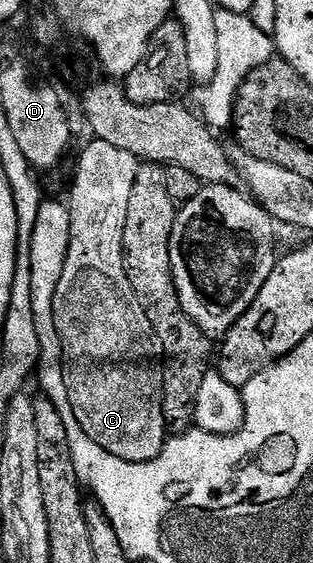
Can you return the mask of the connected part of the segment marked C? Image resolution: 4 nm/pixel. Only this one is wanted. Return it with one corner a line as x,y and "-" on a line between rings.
98,140
91,143
79,154
79,167
75,170
75,179
71,182
71,235
69,236
69,256
65,260
65,272
61,272
61,280
57,283
57,296
53,296
53,320
57,320
57,336
61,336
61,348
63,349
63,367
65,368
65,388
69,388
69,404
73,404
73,412
77,420
81,420
81,428
105,452
113,452
113,456
121,456
121,460
130,462
148,462
153,460
163,451
163,445
167,443
169,431
167,421
163,415
163,372
157,365
155,367
155,354
157,358
157,346
153,341
151,321
145,316
145,308
141,300
137,300
137,292
133,292
133,284
129,284
129,276
123,259
123,237
125,236
125,220
129,216
129,196
133,192
133,180
137,180
141,162
129,152
121,148
113,148
113,144
105,144

